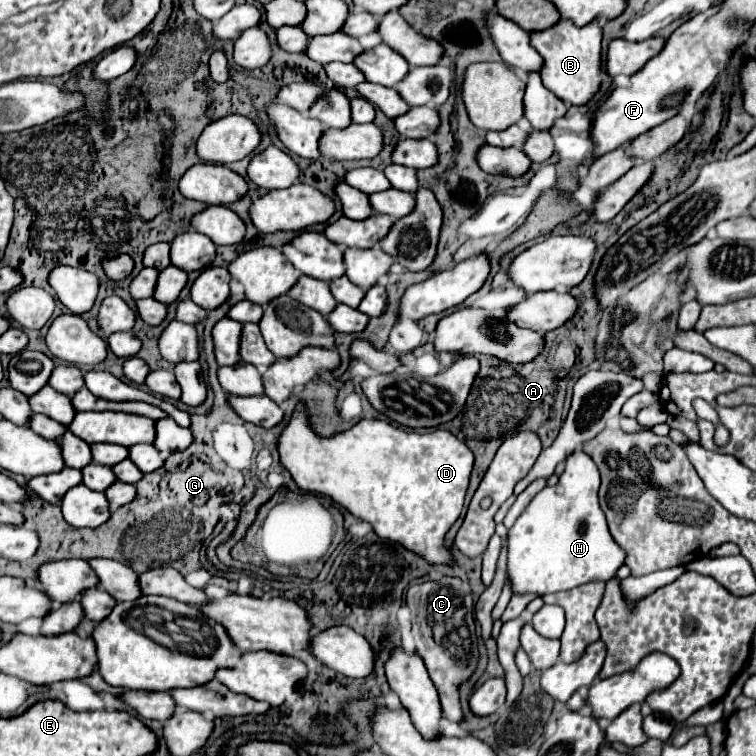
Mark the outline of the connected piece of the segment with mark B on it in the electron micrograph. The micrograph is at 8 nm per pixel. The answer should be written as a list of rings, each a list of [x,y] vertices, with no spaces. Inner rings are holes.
[[[560,19],[554,27],[550,27],[550,31],[530,33],[530,45],[544,59],[542,83],[568,105],[584,105],[598,91],[598,85],[604,75],[600,67],[600,49],[602,49],[600,43],[602,43],[602,27],[598,19],[586,27],[570,23],[570,19]]]

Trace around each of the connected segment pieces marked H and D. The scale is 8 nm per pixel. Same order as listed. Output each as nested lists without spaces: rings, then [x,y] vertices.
[[[582,449],[566,459],[566,469],[554,487],[544,487],[508,533],[508,579],[514,595],[548,595],[590,581],[610,581],[624,563],[624,551],[614,543],[598,503],[600,471]]]
[[[298,401],[288,425],[278,437],[278,455],[282,467],[292,475],[294,483],[300,489],[330,497],[334,503],[346,507],[354,517],[368,521],[378,537],[386,535],[390,541],[398,541],[406,549],[424,555],[430,563],[450,561],[450,553],[442,541],[446,531],[460,517],[474,463],[472,451],[450,431],[436,429],[418,433],[404,431],[380,419],[360,419],[346,431],[340,431],[332,437],[320,437],[312,427],[308,405],[304,401]]]

